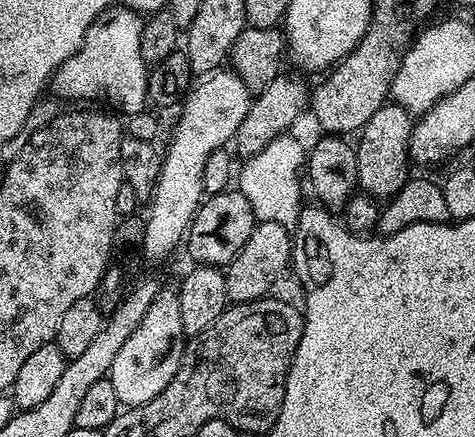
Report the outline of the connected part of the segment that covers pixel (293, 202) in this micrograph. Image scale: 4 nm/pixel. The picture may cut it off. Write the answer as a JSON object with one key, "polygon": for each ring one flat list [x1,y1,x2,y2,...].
{"polygon":[[283,135,272,139,272,143,264,147,264,151,245,158,237,170,236,187,242,192,244,199,248,199,255,218,259,222,271,221,293,227,297,225,300,211,304,208,302,176,308,153,305,148,302,150,302,145,296,138,290,136,294,135]]}

